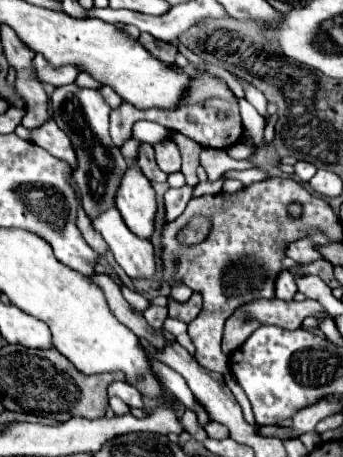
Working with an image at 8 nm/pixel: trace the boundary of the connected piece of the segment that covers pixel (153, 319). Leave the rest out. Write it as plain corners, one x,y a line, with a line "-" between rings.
148,307
146,309
146,313
144,313
144,319
148,321
148,325
150,327
154,327
154,329
162,329
162,323
164,323
164,319
168,317
168,307

